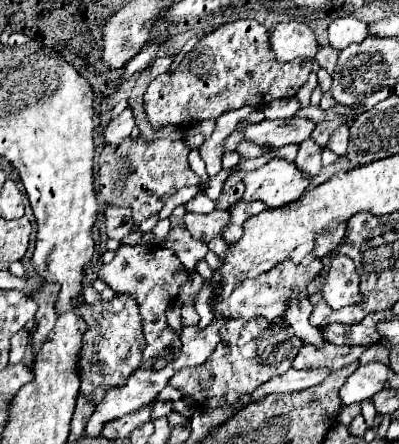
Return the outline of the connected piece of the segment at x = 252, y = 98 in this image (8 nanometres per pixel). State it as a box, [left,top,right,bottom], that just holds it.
[145,19,311,129]

